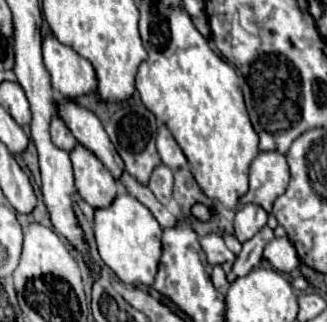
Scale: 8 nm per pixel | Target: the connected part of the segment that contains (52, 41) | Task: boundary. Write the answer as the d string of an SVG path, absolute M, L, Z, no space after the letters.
M52 33L42 39L42 55L46 69L52 75L52 87L64 97L78 97L94 93L96 77L92 65L80 57L72 47L60 43Z

